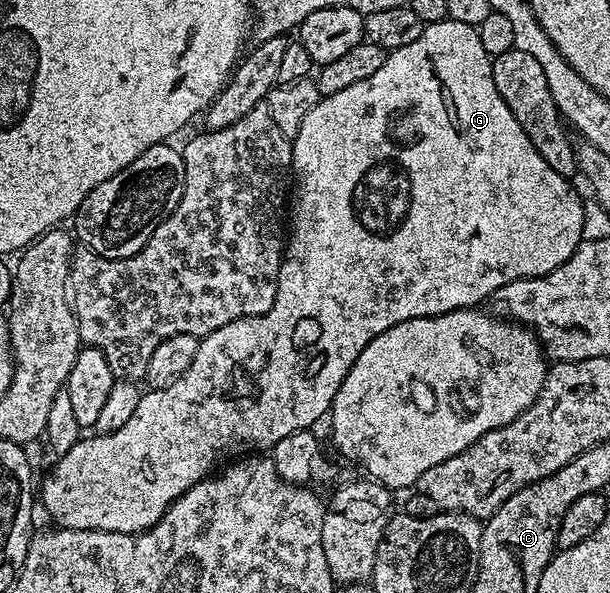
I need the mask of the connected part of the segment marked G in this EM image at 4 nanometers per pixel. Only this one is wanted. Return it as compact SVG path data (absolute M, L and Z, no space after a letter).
M448 19L438 21L432 25L424 25L421 35L417 38L417 43L409 43L405 47L390 50L385 63L381 63L381 68L373 75L369 75L369 79L361 79L361 83L353 83L353 87L345 87L345 91L337 91L337 95L320 96L319 102L315 104L313 111L309 111L309 115L305 115L297 135L293 138L291 167L294 188L295 185L299 188L299 202L295 205L295 218L292 221L290 218L289 221L289 236L285 241L283 260L279 262L279 282L277 283L277 295L273 299L273 307L269 307L269 311L265 311L256 317L238 317L233 323L225 323L225 327L202 337L197 347L197 355L193 355L193 363L189 363L187 370L177 379L173 379L173 383L163 385L160 389L151 389L144 392L137 403L137 411L133 411L133 415L130 416L127 423L117 427L117 431L112 433L90 435L91 437L84 436L76 445L69 447L69 451L58 454L56 461L59 462L52 467L51 474L43 481L43 505L47 508L48 515L55 520L52 522L58 528L96 529L106 533L144 533L147 529L153 528L167 514L167 509L181 495L185 495L185 491L192 489L198 481L204 481L207 477L212 476L213 470L216 468L214 465L218 461L227 463L232 459L242 458L239 457L242 453L251 453L247 455L266 454L274 449L277 443L281 443L281 439L285 439L285 435L293 435L293 431L311 429L322 417L324 420L330 414L333 399L337 395L345 375L349 375L357 355L361 355L361 351L365 351L367 344L373 339L377 339L377 335L389 331L389 327L418 317L436 317L453 309L470 309L486 302L491 294L496 293L501 287L505 287L505 283L513 283L526 277L545 277L557 267L561 267L565 263L565 259L569 259L569 255L573 255L573 251L577 251L580 241L584 240L582 235L584 198L579 198L578 191L571 186L572 182L568 178L557 175L557 171L553 171L553 167L549 167L549 163L545 163L545 159L541 159L541 155L537 155L537 147L533 147L533 143L529 143L529 135L525 135L525 131L521 131L521 123L517 123L517 119L513 119L513 111L509 111L509 107L505 107L505 99L501 99L501 95L497 91L497 83L493 83L491 56L487 54L481 43L478 28L469 23L457 23Z

